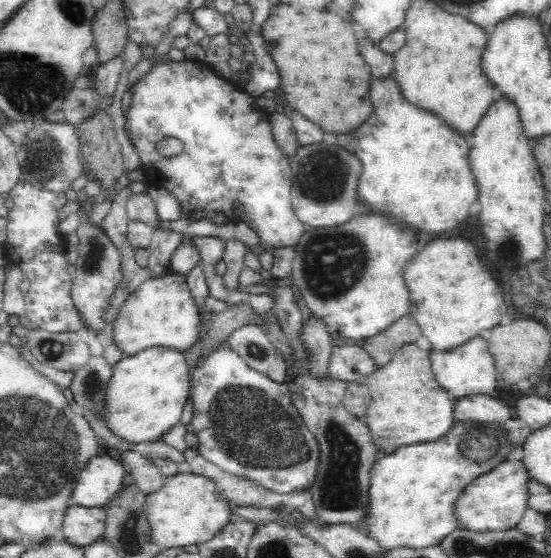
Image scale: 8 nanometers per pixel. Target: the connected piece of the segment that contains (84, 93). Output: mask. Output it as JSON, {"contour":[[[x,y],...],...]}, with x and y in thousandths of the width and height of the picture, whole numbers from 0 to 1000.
{"contour":[[[134,154],[118,172],[109,194],[118,204],[114,215],[140,226],[156,219],[181,197],[178,181],[180,174],[171,159],[163,156],[143,159]]]}

